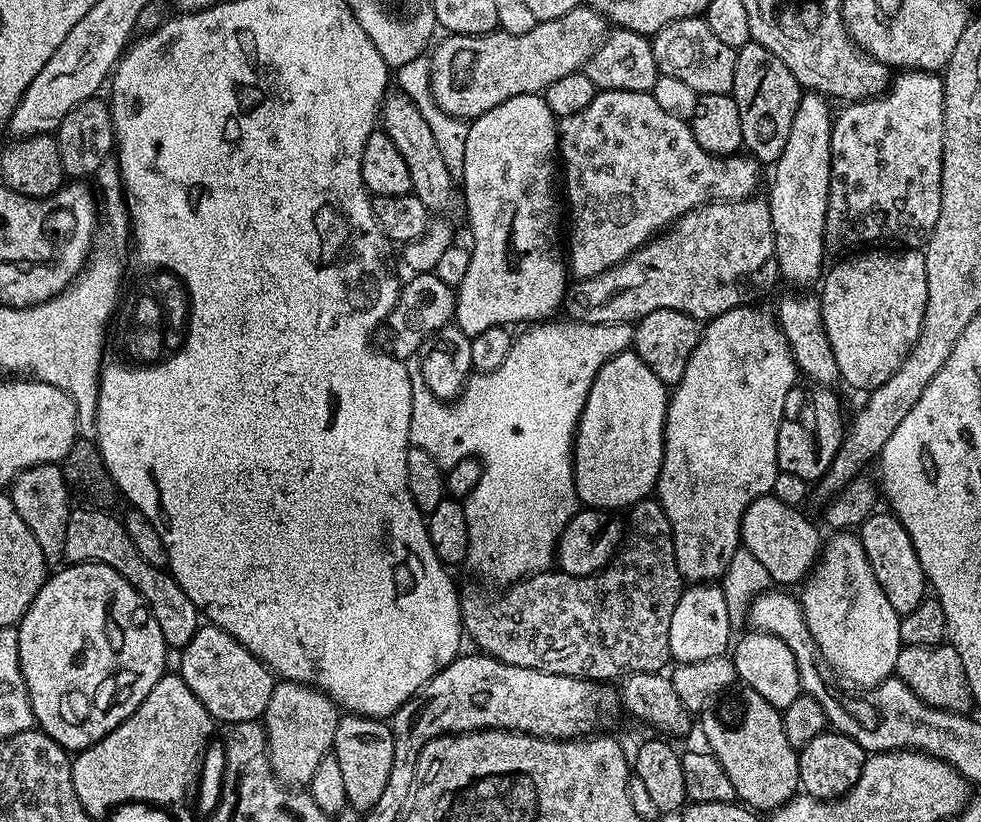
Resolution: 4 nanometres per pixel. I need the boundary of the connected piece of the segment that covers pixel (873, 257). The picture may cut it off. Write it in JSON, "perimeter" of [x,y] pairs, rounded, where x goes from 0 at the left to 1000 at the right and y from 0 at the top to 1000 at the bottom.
{"perimeter":[[[877,304],[853,316],[856,318],[839,332],[840,352],[834,355],[838,392],[842,397],[842,411],[846,411],[846,426],[850,426],[850,440],[854,440],[856,462],[884,479],[899,470],[919,445],[940,401],[946,361],[944,319],[938,304]]]}

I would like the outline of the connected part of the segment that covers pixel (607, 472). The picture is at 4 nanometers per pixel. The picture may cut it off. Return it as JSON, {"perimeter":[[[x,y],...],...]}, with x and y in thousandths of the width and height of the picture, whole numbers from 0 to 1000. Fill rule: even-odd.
{"perimeter":[[[647,427],[631,428],[629,433],[622,436],[622,440],[618,440],[614,445],[614,450],[610,450],[610,455],[599,476],[591,511],[587,515],[587,533],[583,543],[583,575],[585,577],[587,606],[594,617],[611,618],[613,620],[629,620],[628,618],[639,620],[645,613],[652,608],[660,608],[668,600],[669,588],[675,572],[675,557],[677,556],[677,519],[679,518],[682,481],[682,468],[675,466],[671,455],[667,455],[667,450],[663,450],[663,445],[659,445],[659,440],[654,440],[654,436],[650,436]]]}

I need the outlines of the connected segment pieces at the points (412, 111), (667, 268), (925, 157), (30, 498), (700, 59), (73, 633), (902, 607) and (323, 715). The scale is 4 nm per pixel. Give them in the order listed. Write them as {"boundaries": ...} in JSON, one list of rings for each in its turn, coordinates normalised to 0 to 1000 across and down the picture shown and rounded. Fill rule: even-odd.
{"boundaries":[[[[407,109],[391,118],[389,158],[402,173],[402,178],[406,178],[410,192],[414,192],[414,207],[418,207],[420,234],[430,243],[437,259],[465,257],[468,259],[471,253],[471,234],[467,227],[466,215],[461,214],[459,207],[455,204],[454,195],[451,193],[445,174],[442,173],[437,150],[430,144],[429,135],[419,119]]],[[[772,236],[764,238],[761,243],[745,243],[744,246],[734,246],[733,248],[717,248],[715,253],[708,253],[705,258],[699,259],[696,265],[689,269],[684,277],[676,281],[671,287],[660,292],[657,297],[646,309],[642,309],[634,319],[627,321],[622,328],[614,333],[603,336],[600,341],[591,341],[587,347],[580,349],[573,371],[578,388],[590,391],[592,394],[643,394],[659,387],[659,382],[667,382],[667,377],[691,377],[700,384],[715,392],[721,392],[730,384],[740,382],[740,377],[748,377],[755,372],[766,371],[782,350],[787,350],[793,342],[793,327],[790,319],[791,296],[789,294],[789,280],[787,279],[787,266],[785,265],[785,251],[778,237]]],[[[922,85],[905,103],[904,112],[892,117],[890,122],[874,122],[865,125],[851,142],[848,153],[848,206],[844,227],[842,251],[842,275],[840,276],[840,300],[845,308],[860,309],[878,299],[893,299],[898,292],[901,299],[938,299],[945,293],[946,283],[956,270],[956,255],[960,251],[960,163],[962,162],[962,99],[953,88]],[[881,273],[889,273],[893,282],[885,282]]],[[[60,563],[40,564],[29,569],[17,579],[10,590],[10,602],[22,635],[31,640],[39,664],[43,664],[45,680],[50,684],[59,682],[65,675],[67,664],[67,640],[71,622],[71,600],[69,589],[65,585],[65,571]]],[[[700,19],[685,24],[675,36],[666,40],[664,50],[672,89],[691,95],[713,117],[745,113],[750,62],[725,40],[717,21]]],[[[93,684],[69,686],[62,696],[54,695],[39,718],[35,732],[31,732],[27,747],[20,753],[16,770],[18,771],[18,800],[22,810],[22,825],[29,836],[31,859],[35,864],[35,873],[40,889],[46,891],[52,900],[59,903],[73,917],[83,915],[96,903],[108,898],[108,893],[112,893],[112,888],[116,888],[125,876],[133,873],[133,869],[137,869],[137,864],[141,864],[145,849],[149,849],[149,844],[153,844],[153,839],[157,839],[157,830],[161,830],[164,822],[168,821],[167,802],[173,797],[173,790],[165,776],[165,766],[161,766],[161,757],[151,741],[151,734],[143,726],[135,709],[128,703],[124,703],[124,698],[120,698],[120,693],[107,686]]],[[[894,620],[888,628],[883,629],[881,636],[876,639],[875,653],[882,667],[883,679],[886,680],[895,712],[899,713],[904,731],[919,751],[928,747],[928,742],[932,742],[942,731],[944,707],[940,684],[936,684],[936,674],[932,669],[932,659],[928,655],[928,650],[924,650],[924,645],[914,628],[902,623]]],[[[299,827],[278,831],[275,859],[271,859],[267,880],[273,894],[273,921],[281,945],[295,956],[313,955],[324,927],[338,915],[340,893],[345,888],[348,863],[326,838]]]]}

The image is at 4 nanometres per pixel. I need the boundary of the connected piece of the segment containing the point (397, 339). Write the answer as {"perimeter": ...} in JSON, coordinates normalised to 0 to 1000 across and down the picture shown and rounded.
{"perimeter":[[[443,330],[425,331],[418,339],[421,341],[411,342],[404,370],[393,391],[397,418],[394,422],[399,432],[411,439],[423,434],[430,416],[434,416],[438,406],[451,401],[451,397],[462,393],[465,382],[464,354],[459,348],[455,348],[455,343],[451,343],[451,338],[446,338]]]}

